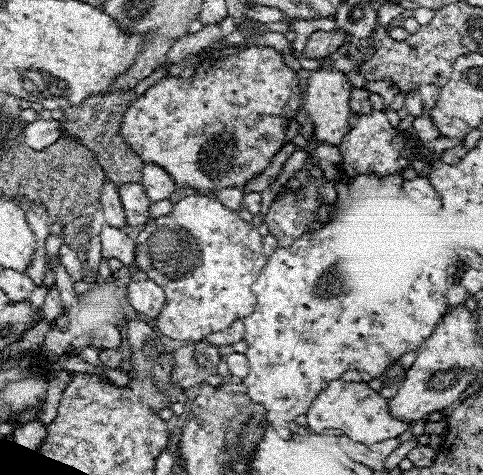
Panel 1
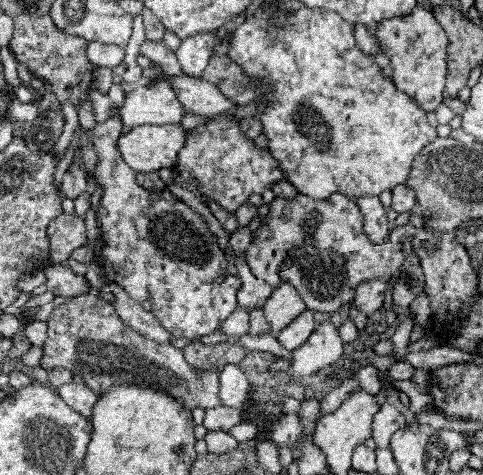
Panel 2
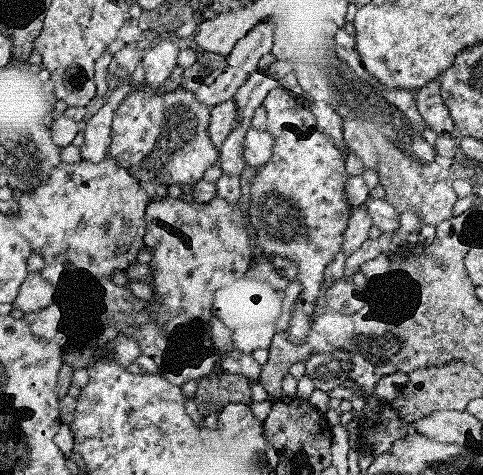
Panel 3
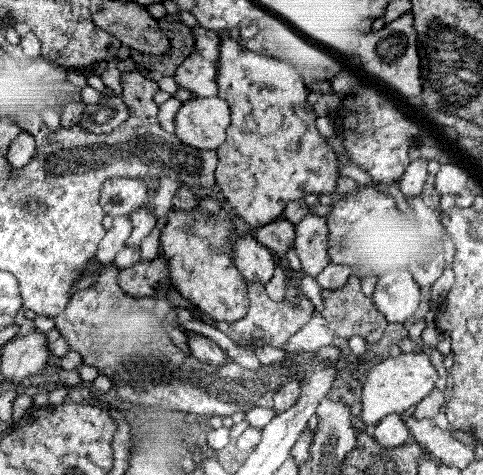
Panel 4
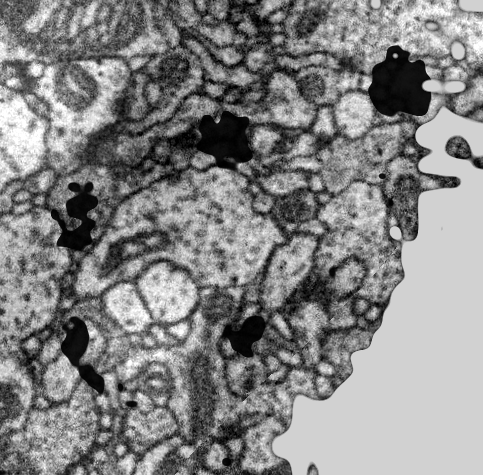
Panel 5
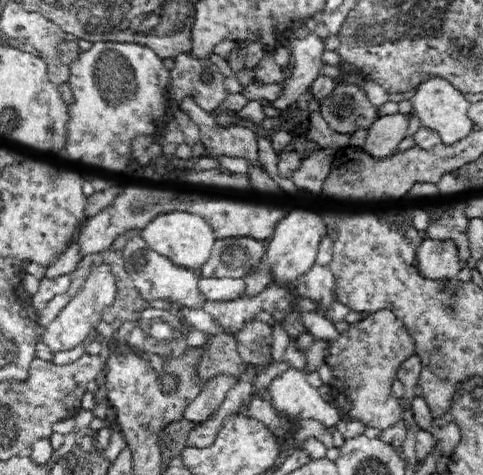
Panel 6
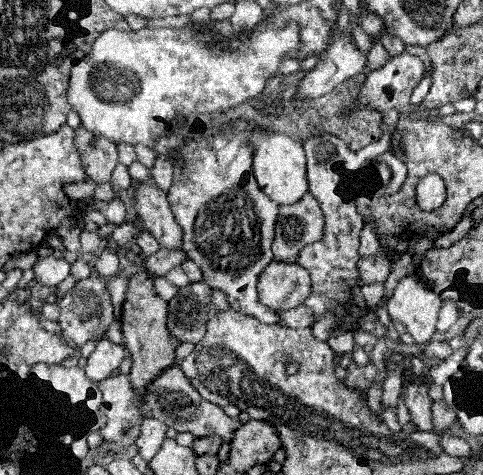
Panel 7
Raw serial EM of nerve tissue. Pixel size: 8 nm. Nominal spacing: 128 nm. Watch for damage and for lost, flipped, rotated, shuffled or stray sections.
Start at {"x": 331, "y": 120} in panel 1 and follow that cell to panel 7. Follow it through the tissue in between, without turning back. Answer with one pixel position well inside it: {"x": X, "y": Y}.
{"x": 278, "y": 164}

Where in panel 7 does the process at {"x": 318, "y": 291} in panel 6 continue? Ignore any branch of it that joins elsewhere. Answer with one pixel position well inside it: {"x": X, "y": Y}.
{"x": 297, "y": 317}

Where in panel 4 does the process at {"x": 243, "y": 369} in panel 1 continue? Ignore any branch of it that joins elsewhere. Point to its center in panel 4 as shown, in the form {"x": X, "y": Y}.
{"x": 453, "y": 179}

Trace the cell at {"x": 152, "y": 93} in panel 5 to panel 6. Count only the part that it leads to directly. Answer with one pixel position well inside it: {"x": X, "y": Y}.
{"x": 238, "y": 140}

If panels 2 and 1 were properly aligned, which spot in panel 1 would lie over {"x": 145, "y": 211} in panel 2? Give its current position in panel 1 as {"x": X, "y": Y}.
{"x": 266, "y": 114}

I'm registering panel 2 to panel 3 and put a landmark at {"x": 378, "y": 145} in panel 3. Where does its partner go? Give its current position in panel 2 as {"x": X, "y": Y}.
{"x": 146, "y": 340}

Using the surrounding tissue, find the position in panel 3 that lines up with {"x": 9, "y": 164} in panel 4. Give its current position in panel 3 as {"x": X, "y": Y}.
{"x": 415, "y": 373}

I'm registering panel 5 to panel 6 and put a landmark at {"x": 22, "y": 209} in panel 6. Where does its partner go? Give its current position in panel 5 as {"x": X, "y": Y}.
{"x": 4, "y": 272}

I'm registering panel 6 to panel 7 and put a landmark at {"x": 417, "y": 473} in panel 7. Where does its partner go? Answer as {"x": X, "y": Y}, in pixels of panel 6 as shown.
{"x": 453, "y": 417}

